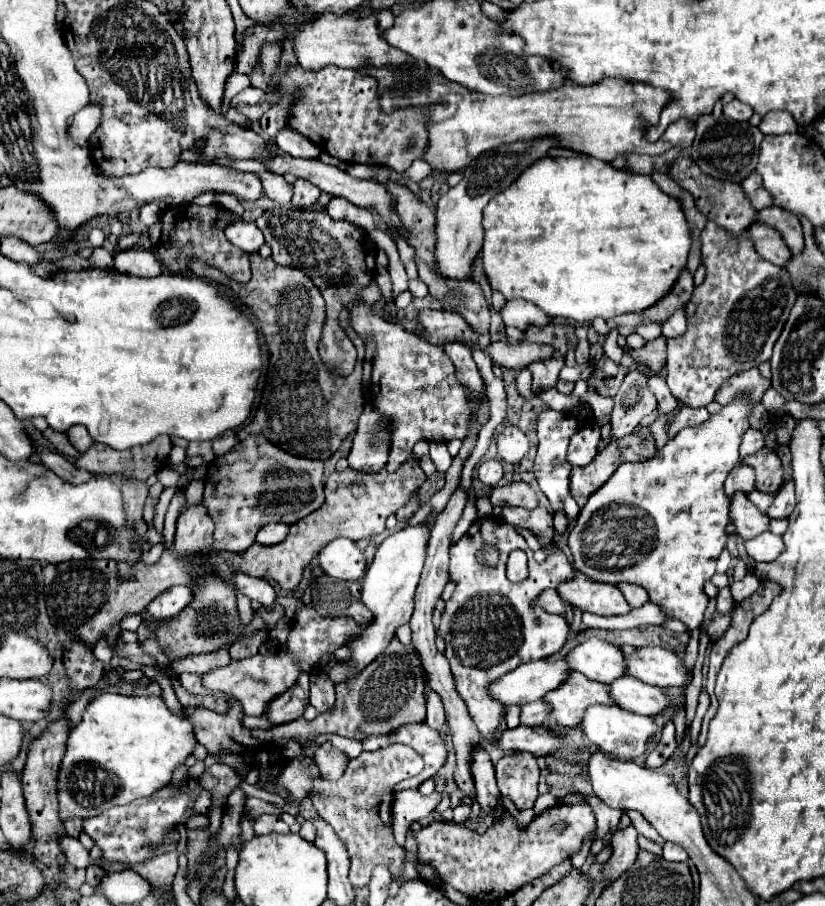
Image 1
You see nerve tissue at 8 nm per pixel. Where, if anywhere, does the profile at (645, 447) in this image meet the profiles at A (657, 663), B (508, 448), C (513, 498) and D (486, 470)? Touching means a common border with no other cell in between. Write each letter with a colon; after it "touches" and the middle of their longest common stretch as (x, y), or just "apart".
A: apart
B: apart
C: apart
D: apart

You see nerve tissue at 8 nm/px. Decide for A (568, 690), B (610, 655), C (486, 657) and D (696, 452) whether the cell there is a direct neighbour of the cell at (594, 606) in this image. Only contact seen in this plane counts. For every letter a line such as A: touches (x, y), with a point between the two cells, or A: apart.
A: apart
B: apart
C: touches (566, 579)
D: touches (594, 579)

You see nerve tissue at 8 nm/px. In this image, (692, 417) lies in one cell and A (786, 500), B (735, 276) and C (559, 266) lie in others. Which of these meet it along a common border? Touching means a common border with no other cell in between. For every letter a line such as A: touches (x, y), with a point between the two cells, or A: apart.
A: apart
B: touches (693, 407)
C: apart

